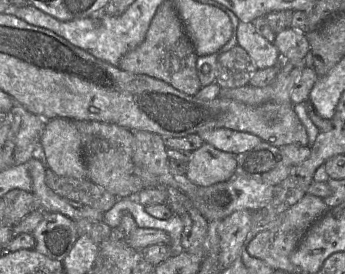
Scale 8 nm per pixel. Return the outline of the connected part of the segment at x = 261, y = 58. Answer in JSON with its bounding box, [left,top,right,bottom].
[237,22,282,69]

